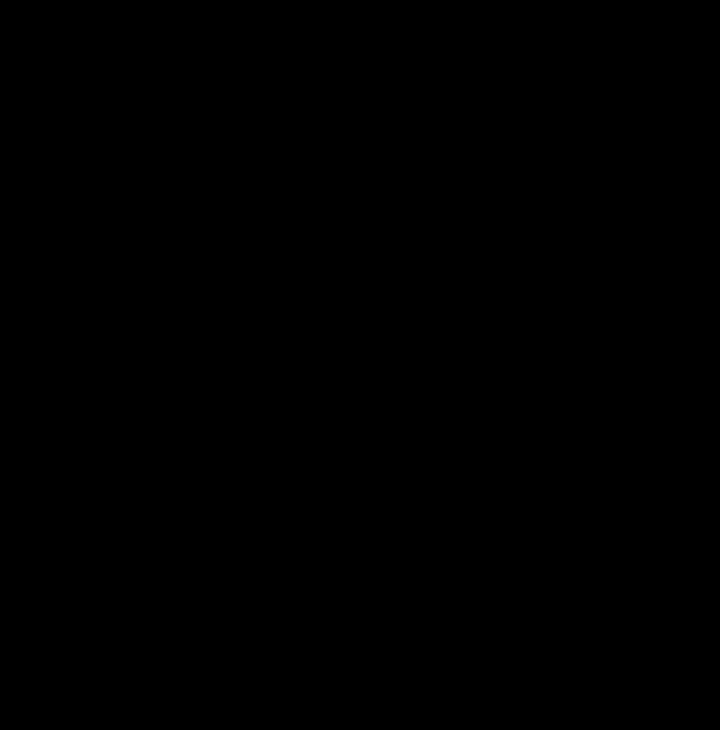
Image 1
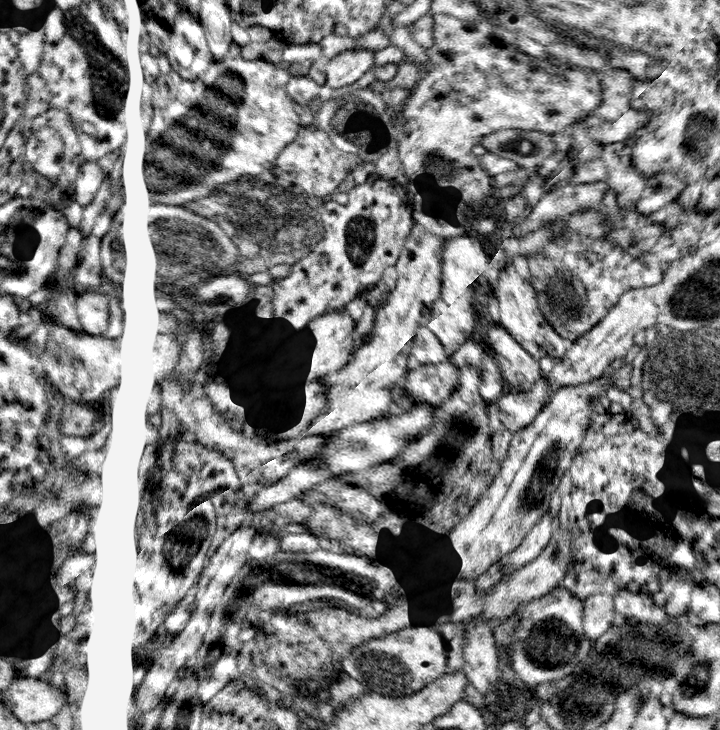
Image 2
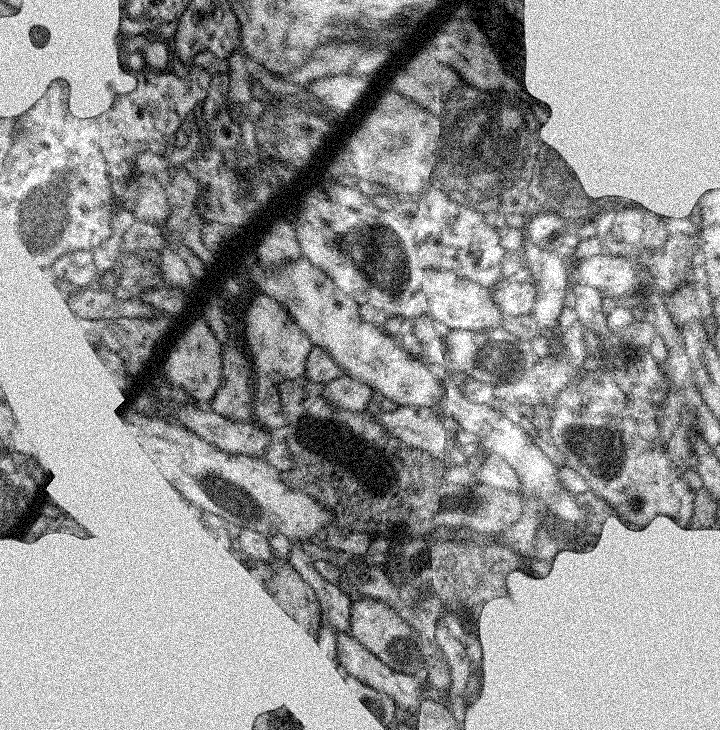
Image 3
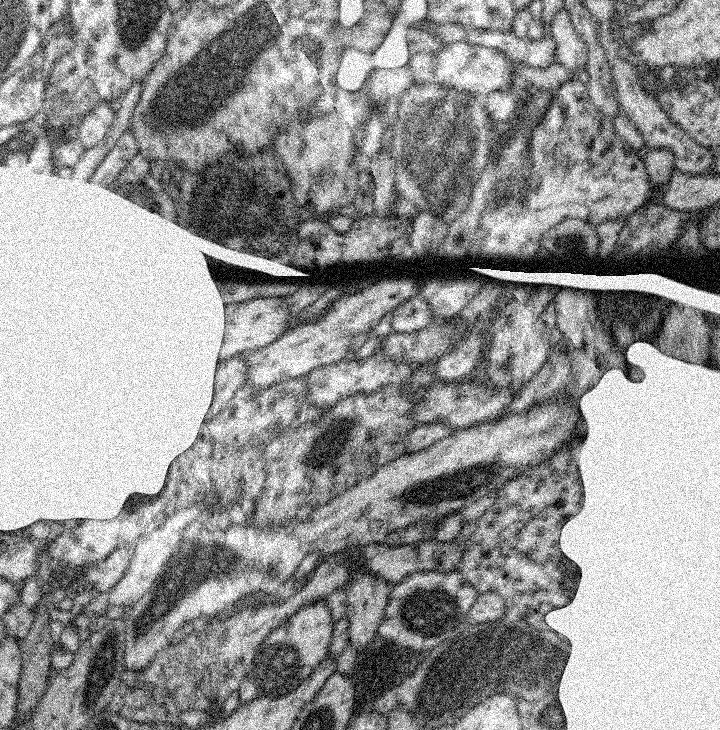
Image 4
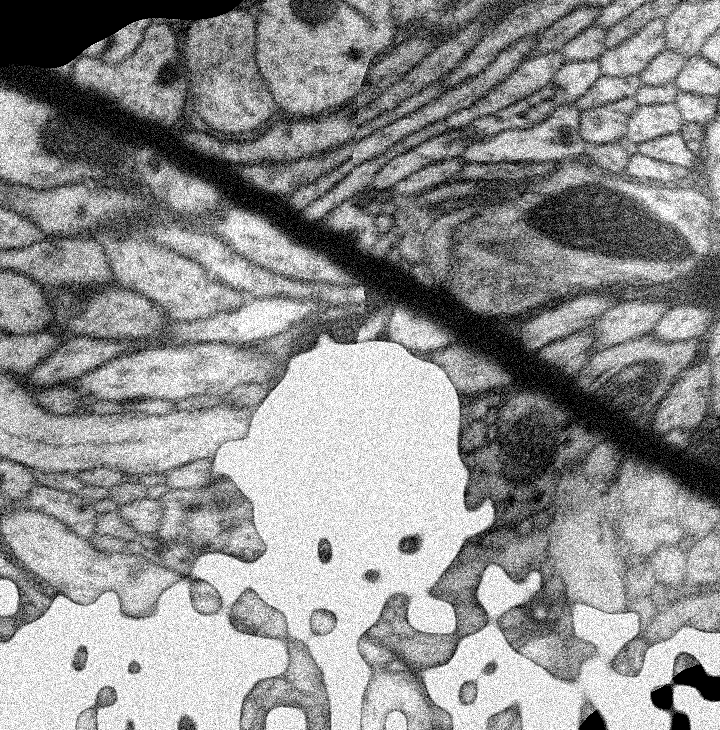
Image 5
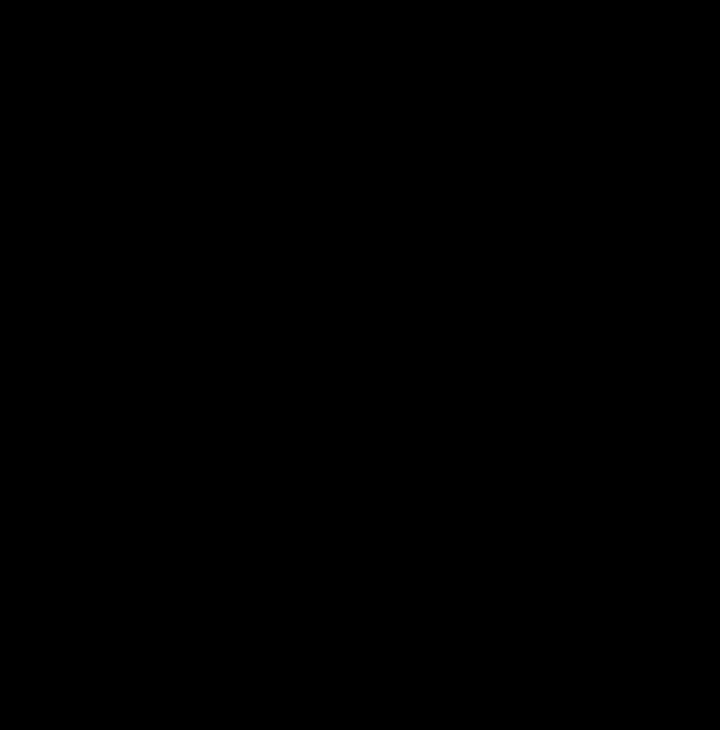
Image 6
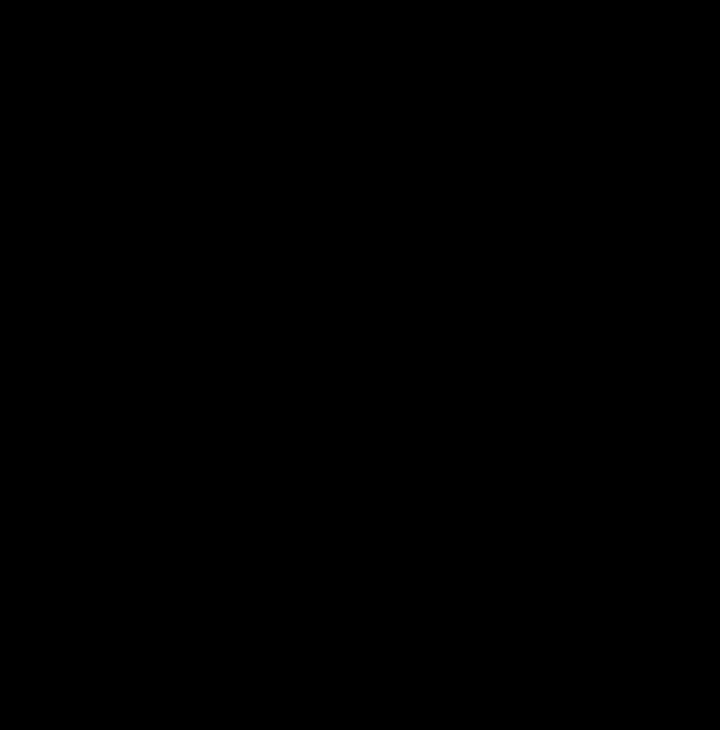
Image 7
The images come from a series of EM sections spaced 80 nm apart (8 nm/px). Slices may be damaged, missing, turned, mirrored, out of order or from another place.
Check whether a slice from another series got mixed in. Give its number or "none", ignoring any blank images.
5

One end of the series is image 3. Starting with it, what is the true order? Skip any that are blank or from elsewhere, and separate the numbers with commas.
3, 2, 4

